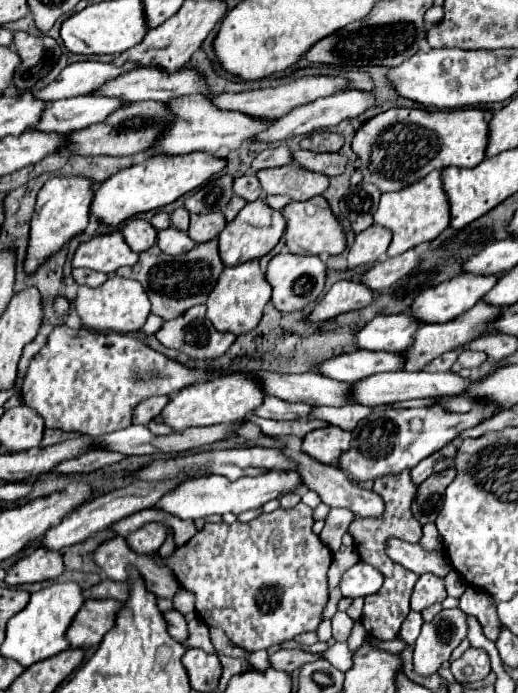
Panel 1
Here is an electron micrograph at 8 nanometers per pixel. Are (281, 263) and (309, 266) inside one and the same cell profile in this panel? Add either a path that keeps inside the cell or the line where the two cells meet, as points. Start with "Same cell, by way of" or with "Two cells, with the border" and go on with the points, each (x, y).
Same cell, by way of (294, 269)

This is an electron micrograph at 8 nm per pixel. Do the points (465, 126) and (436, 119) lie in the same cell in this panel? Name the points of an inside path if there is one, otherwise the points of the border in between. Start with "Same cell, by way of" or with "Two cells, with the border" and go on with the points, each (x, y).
Same cell, by way of (450, 127)

